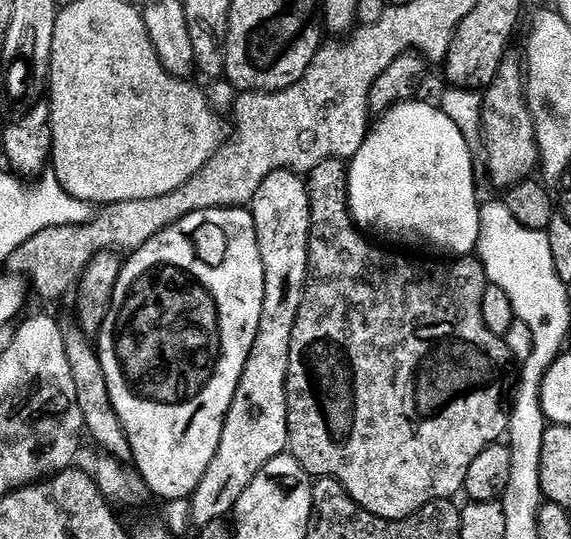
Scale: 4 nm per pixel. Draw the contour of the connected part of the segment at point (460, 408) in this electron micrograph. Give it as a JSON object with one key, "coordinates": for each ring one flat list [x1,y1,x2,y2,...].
{"coordinates":[[326,160,305,176,311,229,307,243,307,285,303,291,301,310,297,310,297,322,293,322,293,338,289,342,287,447,308,476,336,480,350,494,353,502,369,510,369,514,386,520,403,520,435,500,451,500,455,495,460,495,465,474,469,474,469,466,473,466,473,458,477,458,481,450,500,443,506,437,513,400,513,361,506,339,493,334,493,330,485,326,485,318,481,318,481,294,485,294,489,281,478,259,459,258,451,262,448,268,427,269,403,256,386,252,391,251,386,247,376,246,355,227,350,216,347,206,347,170,348,165,342,160]]}

